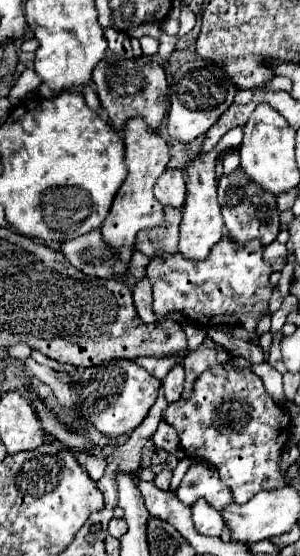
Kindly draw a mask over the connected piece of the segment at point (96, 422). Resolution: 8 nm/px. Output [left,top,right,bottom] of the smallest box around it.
[73,360,161,438]

